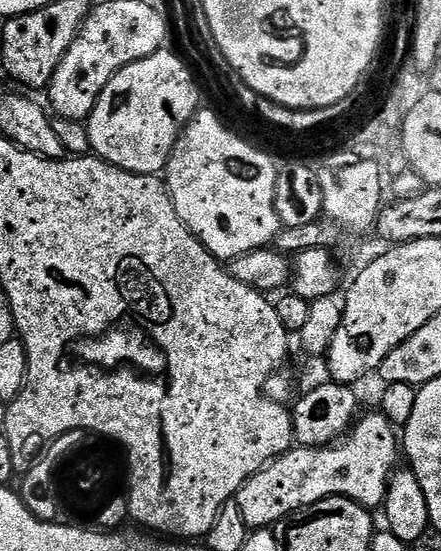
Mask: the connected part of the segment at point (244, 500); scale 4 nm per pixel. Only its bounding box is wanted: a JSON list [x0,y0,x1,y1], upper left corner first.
[237,413,400,529]

